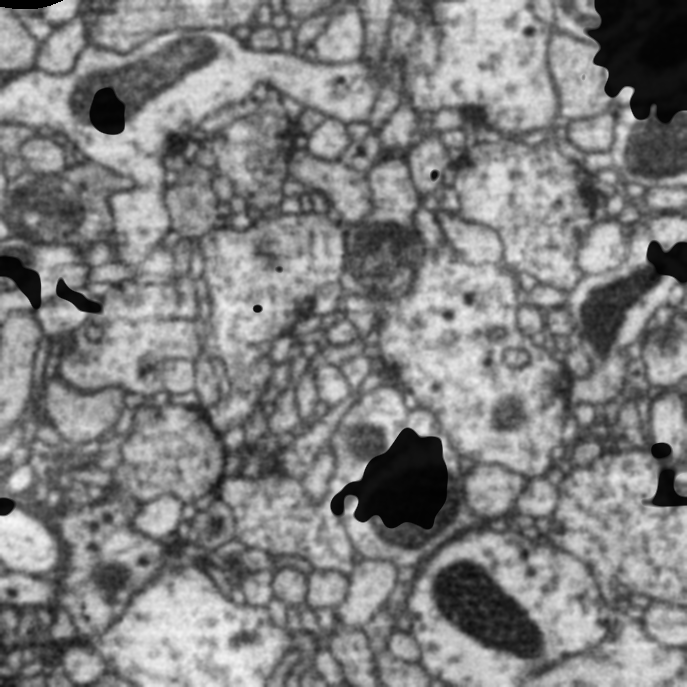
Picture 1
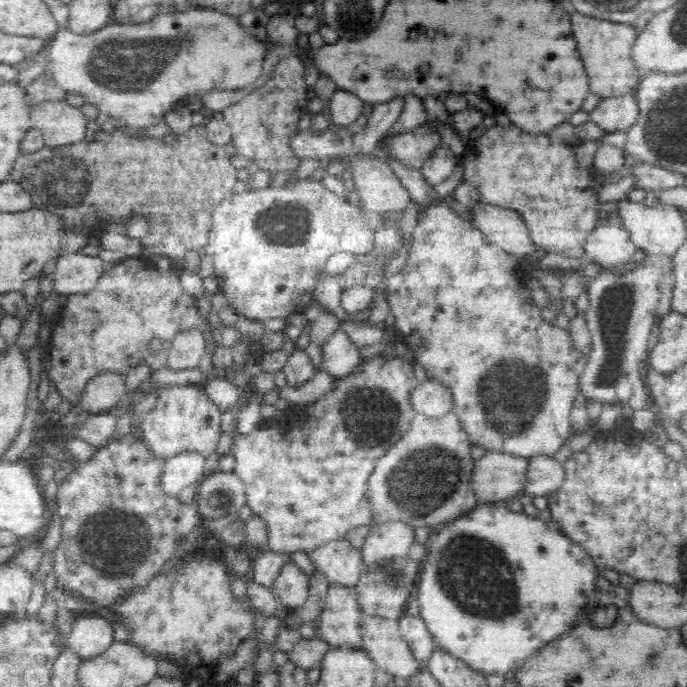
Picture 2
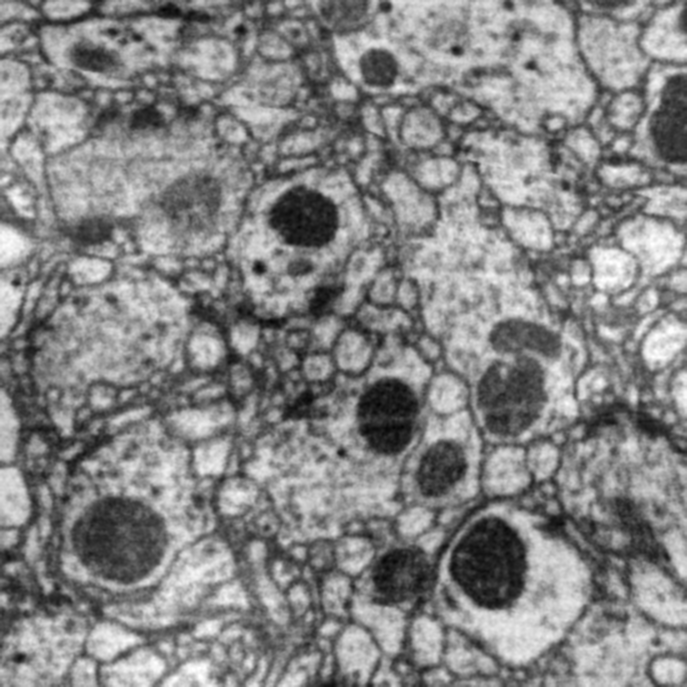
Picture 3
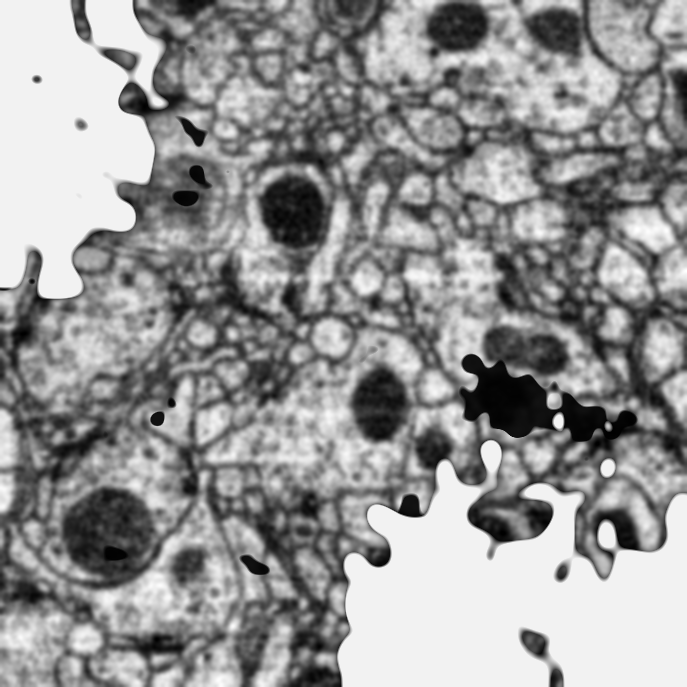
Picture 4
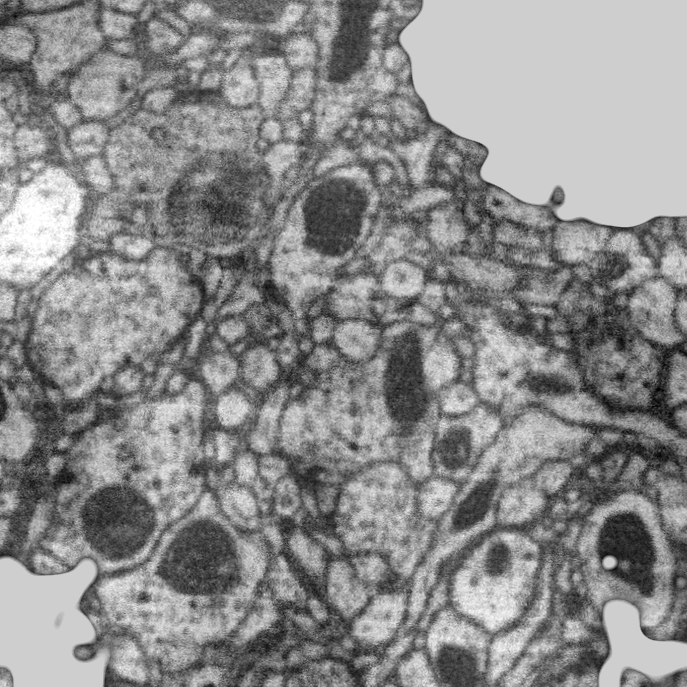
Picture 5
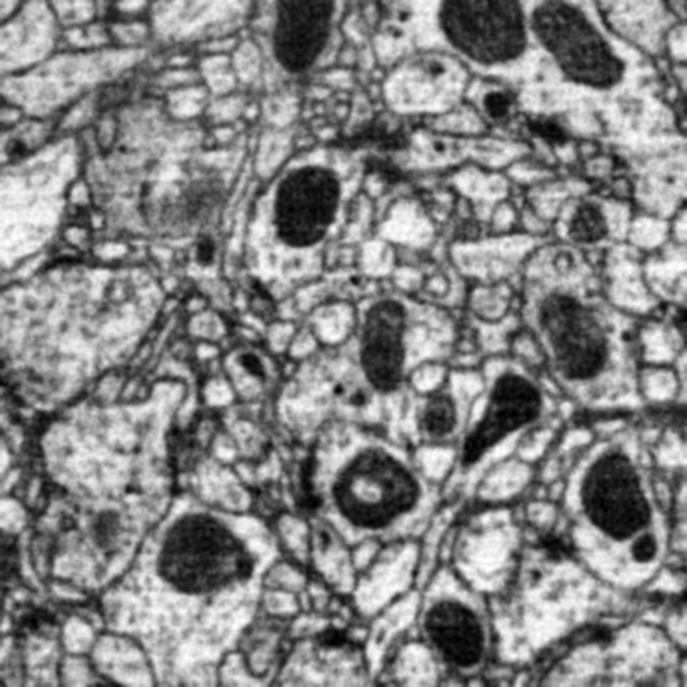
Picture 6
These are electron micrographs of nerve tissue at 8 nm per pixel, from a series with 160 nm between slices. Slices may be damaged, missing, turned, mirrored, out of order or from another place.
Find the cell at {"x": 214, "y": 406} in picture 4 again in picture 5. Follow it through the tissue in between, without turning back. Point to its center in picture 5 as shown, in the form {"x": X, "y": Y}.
{"x": 232, "y": 409}

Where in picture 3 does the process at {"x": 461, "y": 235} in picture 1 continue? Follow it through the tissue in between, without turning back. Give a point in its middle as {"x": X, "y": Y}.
{"x": 531, "y": 229}

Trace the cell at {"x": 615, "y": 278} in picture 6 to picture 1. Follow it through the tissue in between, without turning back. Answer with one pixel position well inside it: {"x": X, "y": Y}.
{"x": 603, "y": 250}

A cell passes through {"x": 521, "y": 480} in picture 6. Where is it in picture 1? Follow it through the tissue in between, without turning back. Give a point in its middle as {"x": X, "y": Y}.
{"x": 489, "y": 491}

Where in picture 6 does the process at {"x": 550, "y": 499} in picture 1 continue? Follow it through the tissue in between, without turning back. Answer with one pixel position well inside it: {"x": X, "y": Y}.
{"x": 533, "y": 448}

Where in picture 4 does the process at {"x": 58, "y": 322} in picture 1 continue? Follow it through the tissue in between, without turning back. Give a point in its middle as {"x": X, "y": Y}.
{"x": 87, "y": 257}

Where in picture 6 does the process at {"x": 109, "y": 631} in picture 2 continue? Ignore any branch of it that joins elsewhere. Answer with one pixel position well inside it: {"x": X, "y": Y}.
{"x": 78, "y": 636}

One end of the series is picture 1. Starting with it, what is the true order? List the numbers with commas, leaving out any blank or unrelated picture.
1, 2, 3, 4, 5, 6

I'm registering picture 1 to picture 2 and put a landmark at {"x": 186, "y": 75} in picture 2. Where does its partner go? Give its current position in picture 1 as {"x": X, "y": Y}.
{"x": 170, "y": 99}

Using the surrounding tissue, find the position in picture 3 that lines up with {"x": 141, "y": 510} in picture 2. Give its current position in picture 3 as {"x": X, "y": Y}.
{"x": 149, "y": 514}

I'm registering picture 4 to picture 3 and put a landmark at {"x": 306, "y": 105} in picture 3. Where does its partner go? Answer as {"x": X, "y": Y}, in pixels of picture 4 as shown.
{"x": 312, "y": 109}

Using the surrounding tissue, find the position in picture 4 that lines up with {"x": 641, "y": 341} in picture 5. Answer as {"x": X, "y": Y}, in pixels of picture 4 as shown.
{"x": 614, "y": 308}

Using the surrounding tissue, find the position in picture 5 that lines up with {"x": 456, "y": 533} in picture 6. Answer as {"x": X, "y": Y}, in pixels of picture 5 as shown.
{"x": 466, "y": 552}

